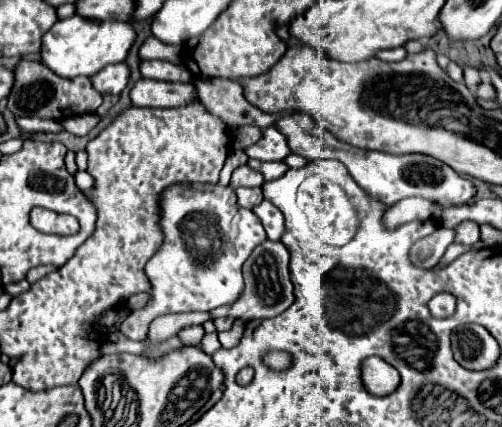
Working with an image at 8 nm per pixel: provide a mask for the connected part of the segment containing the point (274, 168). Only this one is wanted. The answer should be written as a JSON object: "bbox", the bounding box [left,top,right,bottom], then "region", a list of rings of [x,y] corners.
{"bbox":[249,161,289,181],"region":[[[249,161],[249,165],[251,165],[251,169],[259,171],[259,173],[263,175],[263,179],[265,179],[265,181],[273,181],[273,179],[279,179],[279,177],[283,177],[283,173],[287,173],[287,169],[289,169],[289,167],[287,167],[283,161],[279,161],[279,163]]]}

